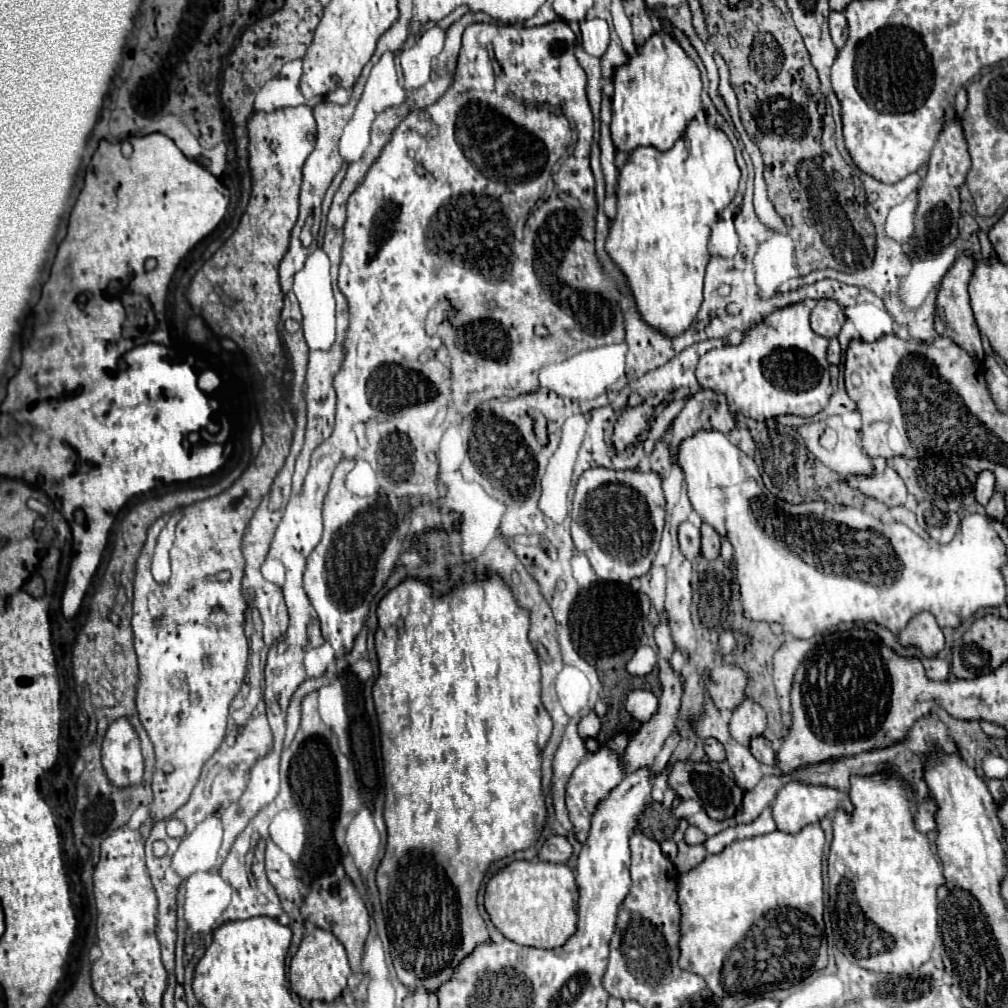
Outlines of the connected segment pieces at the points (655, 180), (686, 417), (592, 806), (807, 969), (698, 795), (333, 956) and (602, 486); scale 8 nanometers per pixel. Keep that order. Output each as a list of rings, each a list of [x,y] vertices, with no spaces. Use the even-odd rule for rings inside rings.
[[[698,118],[688,124],[686,134],[668,152],[660,152],[656,148],[636,148],[626,160],[626,166],[620,170],[616,188],[618,214],[616,220],[610,224],[606,252],[626,276],[642,320],[648,326],[654,326],[654,330],[678,336],[686,332],[696,318],[702,304],[704,270],[710,260],[710,226],[736,196],[738,180],[740,168],[736,164],[734,148],[728,142],[726,134],[716,126],[710,126],[706,120],[700,122]]]
[[[700,390],[698,394],[690,396],[684,410],[672,424],[672,442],[670,442],[670,456],[672,462],[678,464],[678,446],[682,440],[690,438],[700,430],[718,430],[728,434],[736,426],[734,414],[728,408],[724,396],[712,390]]]
[[[602,746],[594,754],[588,754],[588,758],[574,770],[574,776],[572,776],[572,780],[568,782],[568,788],[566,788],[566,806],[568,806],[570,820],[574,824],[576,840],[580,840],[580,842],[586,840],[588,830],[590,830],[590,818],[592,818],[598,802],[602,798],[606,798],[608,792],[614,786],[618,786],[620,780],[622,780],[622,768],[620,768],[620,762],[618,762],[618,752],[614,752],[606,746]]]
[[[816,822],[798,834],[776,830],[772,834],[738,840],[720,854],[706,856],[696,868],[682,874],[678,888],[678,906],[682,910],[678,940],[680,966],[702,976],[718,998],[732,996],[736,1000],[756,1000],[774,988],[790,988],[802,982],[806,974],[810,976],[822,970],[828,964],[822,920],[822,848],[824,832]]]
[[[686,760],[686,762],[676,762],[670,772],[668,772],[668,786],[672,790],[678,792],[680,798],[690,798],[690,800],[696,800],[704,810],[706,814],[712,818],[712,820],[726,820],[726,818],[732,818],[740,806],[742,806],[742,796],[744,796],[744,790],[736,784],[736,780],[732,780],[730,776],[722,774],[718,768],[714,768],[712,764],[708,762],[692,762],[692,760]]]
[[[316,928],[304,936],[298,952],[290,960],[290,986],[304,1000],[334,1002],[346,988],[350,974],[352,972],[350,972],[350,964],[348,964],[344,946],[336,940],[336,936],[332,932],[326,932],[320,928]]]
[[[590,468],[576,484],[572,538],[602,580],[628,584],[650,570],[664,528],[664,492],[656,472]]]

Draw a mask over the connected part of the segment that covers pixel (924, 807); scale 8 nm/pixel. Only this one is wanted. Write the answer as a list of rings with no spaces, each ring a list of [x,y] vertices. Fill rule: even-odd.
[[[930,800],[930,802],[920,802],[916,806],[916,812],[914,812],[914,826],[918,832],[930,832],[930,830],[936,830],[936,822],[934,822],[934,814],[936,814],[936,804]]]

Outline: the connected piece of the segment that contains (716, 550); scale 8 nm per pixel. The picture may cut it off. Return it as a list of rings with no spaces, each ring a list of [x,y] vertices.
[[[702,524],[702,556],[706,560],[716,560],[720,556],[720,536],[708,524]]]

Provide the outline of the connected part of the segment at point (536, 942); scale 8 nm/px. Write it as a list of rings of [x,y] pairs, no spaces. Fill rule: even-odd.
[[[516,860],[498,872],[486,886],[484,908],[494,926],[512,942],[532,948],[560,948],[574,934],[578,924],[576,914],[578,886],[574,872],[566,864]]]

